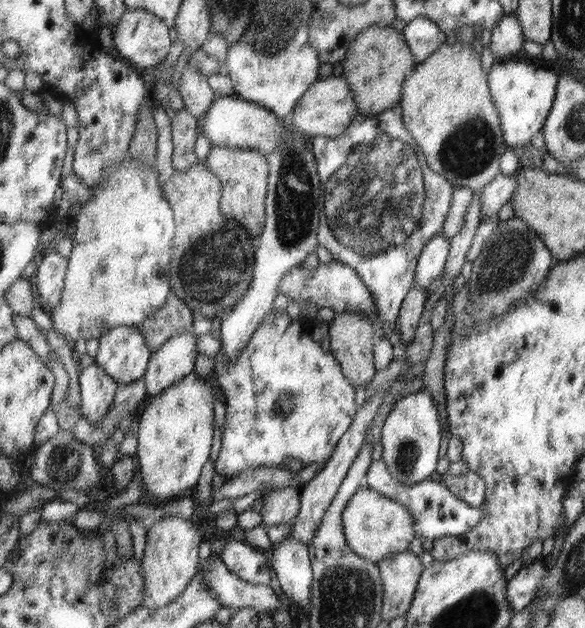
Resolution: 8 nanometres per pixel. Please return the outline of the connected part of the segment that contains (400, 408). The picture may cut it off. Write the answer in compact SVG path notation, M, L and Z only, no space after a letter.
M427 390L407 394L396 401L392 412L388 414L382 427L382 458L389 471L402 484L412 486L430 479L437 470L440 460L440 442L442 442L442 424L436 402Z

